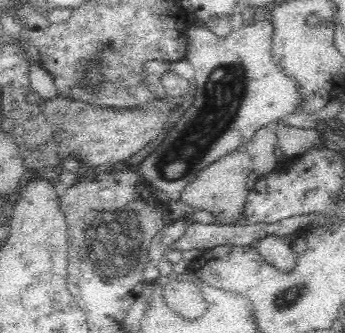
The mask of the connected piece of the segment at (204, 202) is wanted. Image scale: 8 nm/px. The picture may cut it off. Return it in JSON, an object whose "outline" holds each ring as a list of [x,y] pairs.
{"outline":[[[236,149],[204,168],[190,184],[186,184],[179,199],[200,211],[213,214],[220,225],[232,225],[244,214],[249,193],[246,180],[248,174],[253,171],[252,166],[253,160],[247,151]]]}

